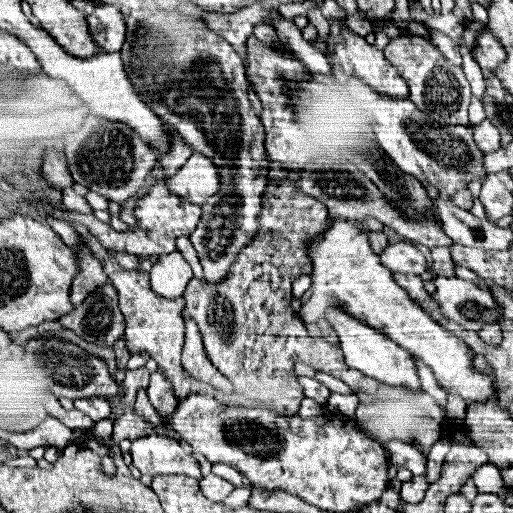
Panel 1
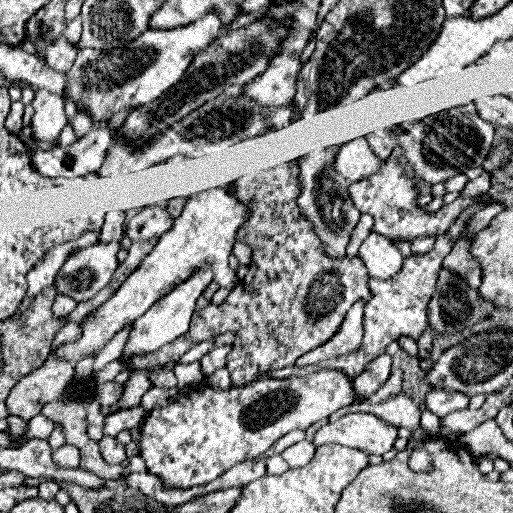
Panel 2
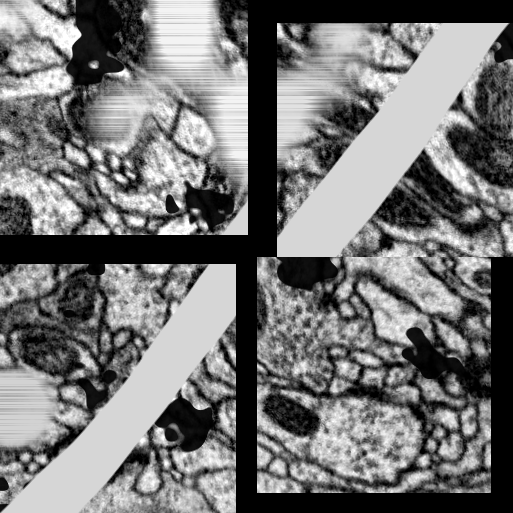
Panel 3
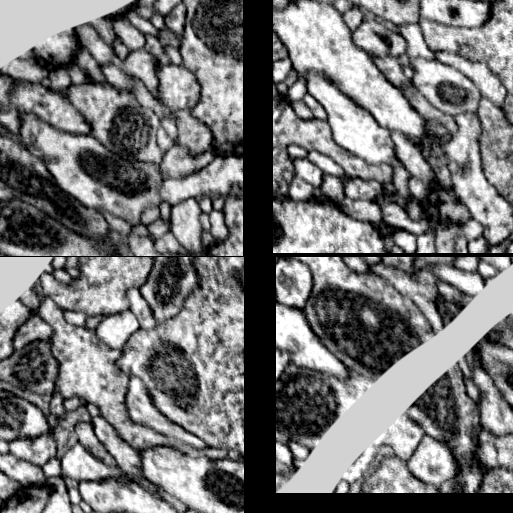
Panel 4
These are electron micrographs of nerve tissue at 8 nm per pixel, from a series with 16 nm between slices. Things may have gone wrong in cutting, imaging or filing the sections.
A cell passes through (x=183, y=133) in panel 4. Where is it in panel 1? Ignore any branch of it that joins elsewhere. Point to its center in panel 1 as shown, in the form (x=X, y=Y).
(x=505, y=114)

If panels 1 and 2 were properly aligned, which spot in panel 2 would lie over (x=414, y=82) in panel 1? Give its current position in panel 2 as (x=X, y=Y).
(x=143, y=12)

